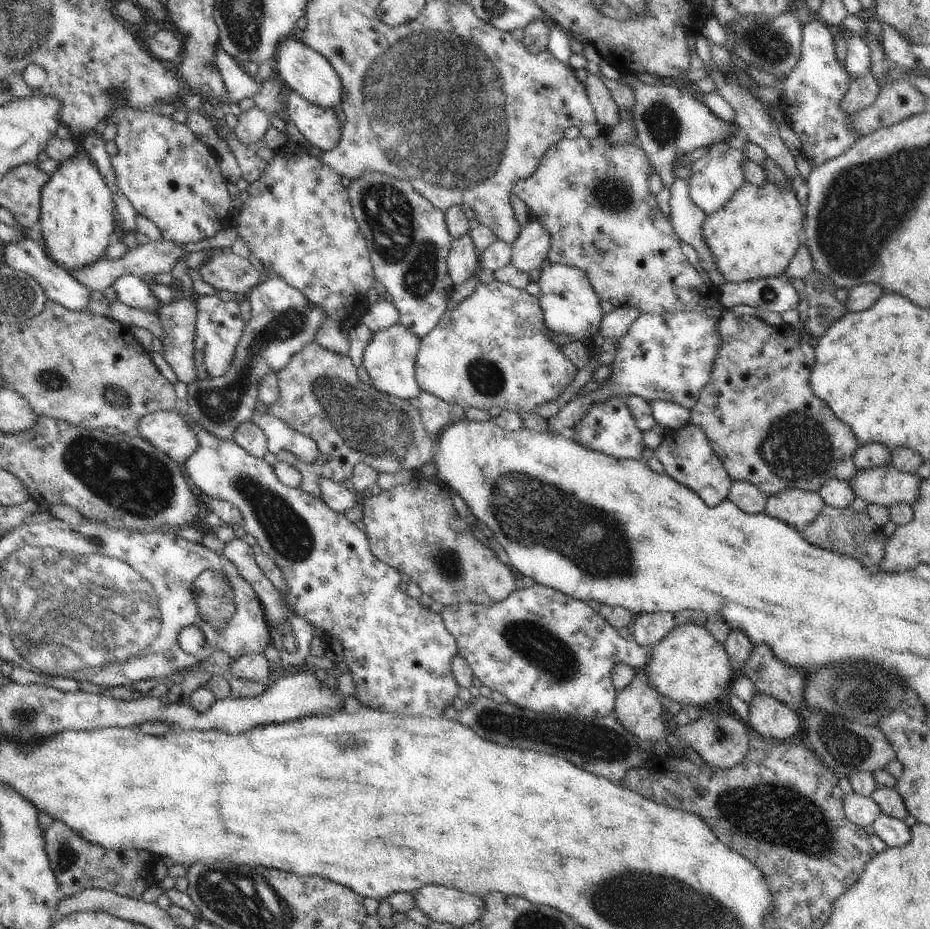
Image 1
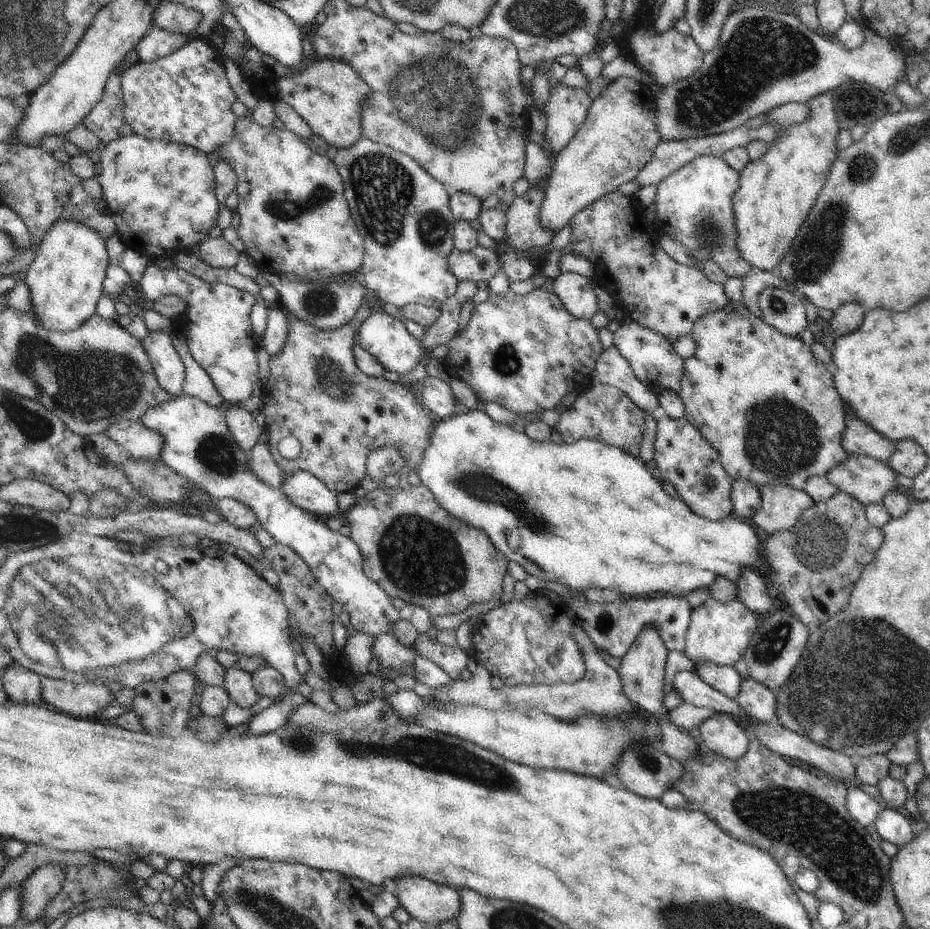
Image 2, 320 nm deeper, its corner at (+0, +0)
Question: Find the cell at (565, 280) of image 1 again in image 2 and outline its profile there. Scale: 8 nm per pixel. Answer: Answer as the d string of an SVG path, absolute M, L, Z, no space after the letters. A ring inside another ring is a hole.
M563 272L553 280L552 292L562 301L564 308L579 319L591 320L599 311L593 279L574 272Z

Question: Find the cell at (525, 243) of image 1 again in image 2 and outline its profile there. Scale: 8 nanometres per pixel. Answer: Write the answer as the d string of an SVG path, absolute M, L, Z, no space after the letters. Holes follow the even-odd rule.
M618 77L614 79L598 98L593 99L592 106L589 108L584 124L580 127L580 130L576 132L574 138L568 143L568 146L557 154L553 164L553 170L549 174L549 185L547 186L544 202L540 207L539 217L541 218L541 225L544 225L545 229L552 229L556 234L559 230L562 230L566 224L570 224L572 217L577 212L584 210L587 206L601 199L604 195L616 191L618 186L622 186L625 182L633 181L636 175L643 169L643 166L652 158L654 149L660 144L660 141L661 134L657 129L657 102L655 101L655 96L650 86L629 77Z

